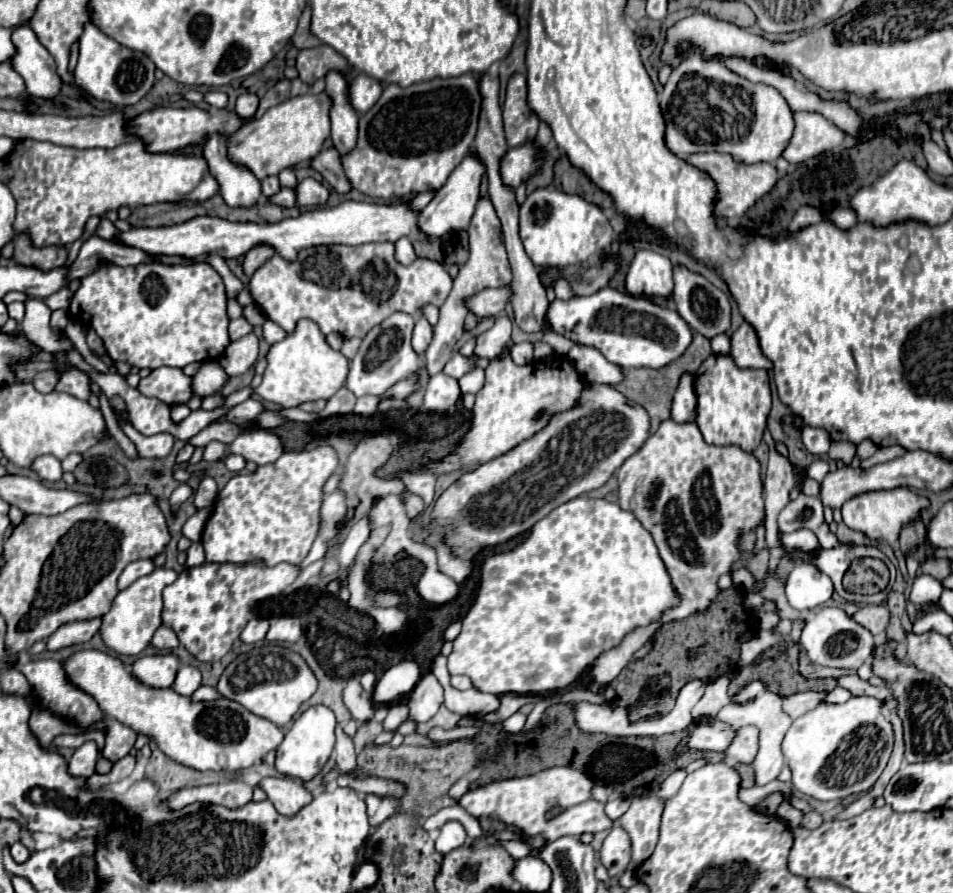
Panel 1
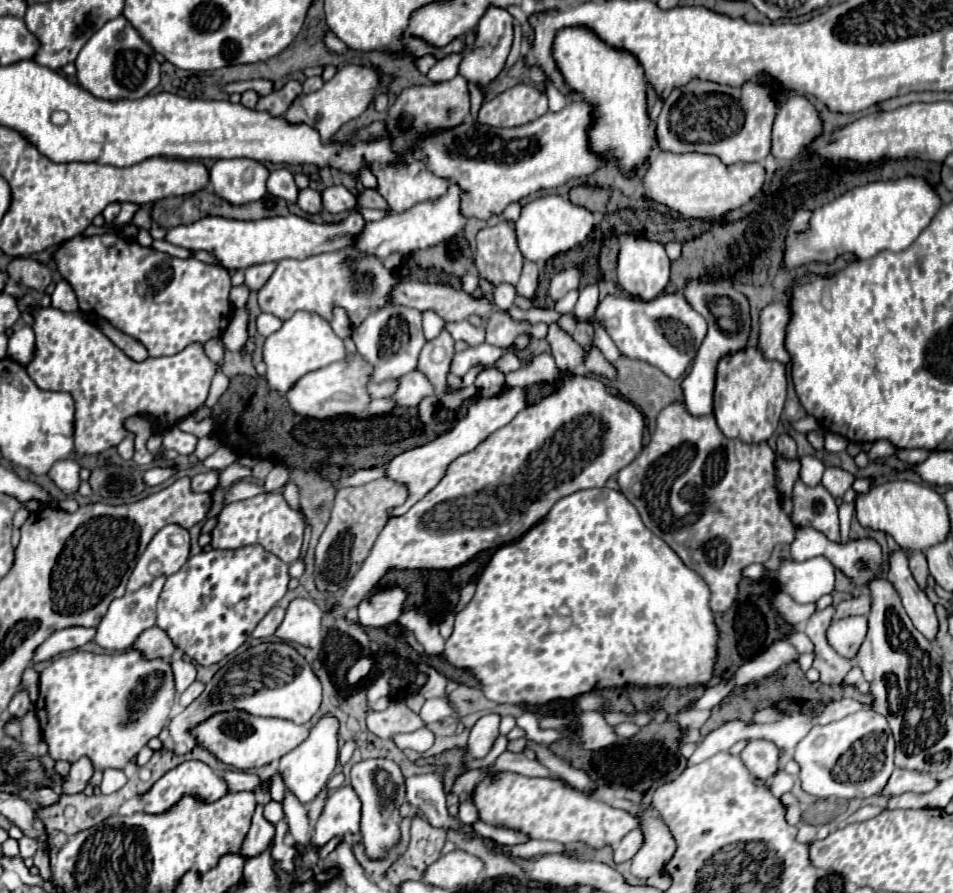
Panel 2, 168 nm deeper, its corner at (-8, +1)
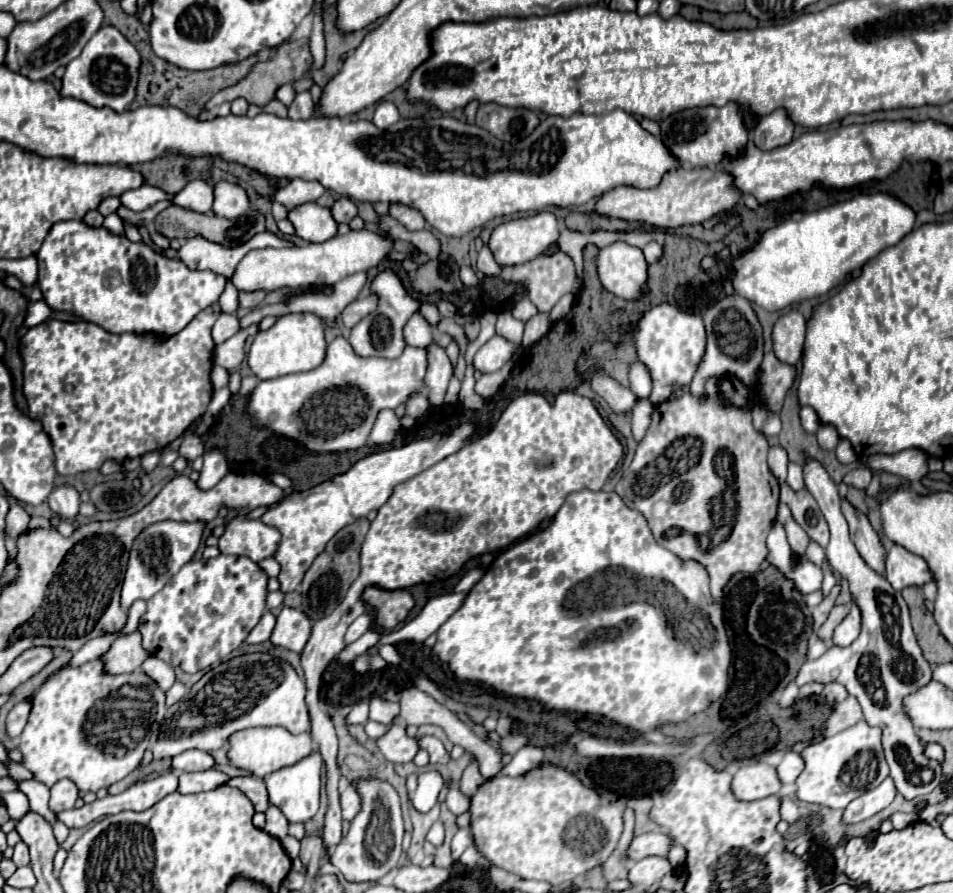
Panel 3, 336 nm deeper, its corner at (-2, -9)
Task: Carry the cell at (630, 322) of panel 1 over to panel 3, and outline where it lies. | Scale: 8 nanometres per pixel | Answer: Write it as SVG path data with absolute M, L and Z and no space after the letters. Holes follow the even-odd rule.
M660 303L640 317L638 325L632 331L632 341L636 345L640 361L650 367L652 383L654 383L650 399L656 405L668 399L670 391L666 391L666 385L686 385L692 381L704 357L706 331L704 331L702 317L684 313L678 307L672 307L668 303Z

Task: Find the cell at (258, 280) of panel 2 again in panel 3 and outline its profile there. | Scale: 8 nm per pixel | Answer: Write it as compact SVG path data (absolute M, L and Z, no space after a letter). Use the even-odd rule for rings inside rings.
M254 291L254 293L240 293L240 307L244 309L254 309L264 301L266 293L264 291Z

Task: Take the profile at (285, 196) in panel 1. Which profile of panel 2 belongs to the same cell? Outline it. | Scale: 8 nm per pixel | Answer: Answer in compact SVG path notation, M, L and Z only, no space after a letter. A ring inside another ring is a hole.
M306 187L298 193L298 207L306 213L318 213L322 209L322 201L320 201L320 193Z

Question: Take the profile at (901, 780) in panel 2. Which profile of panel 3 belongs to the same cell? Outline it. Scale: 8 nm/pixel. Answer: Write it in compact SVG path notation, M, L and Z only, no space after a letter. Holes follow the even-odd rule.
M888 777L876 789L870 789L864 795L856 797L852 803L848 803L848 807L844 809L844 815L842 815L842 823L852 825L852 823L872 817L878 811L886 809L894 797L896 797L896 787L894 787L892 779Z

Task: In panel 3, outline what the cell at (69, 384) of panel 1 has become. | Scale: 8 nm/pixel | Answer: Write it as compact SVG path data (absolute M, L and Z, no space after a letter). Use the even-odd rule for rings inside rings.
M218 305L206 307L204 311L200 311L200 315L196 315L196 319L192 319L192 323L188 323L188 327L184 327L184 331L172 335L172 339L156 339L156 335L136 335L136 333L124 333L124 335L116 335L110 331L104 331L102 327L94 325L94 323L86 323L86 321L58 321L58 319L48 319L36 327L30 327L22 337L20 337L20 357L22 357L22 365L24 365L24 397L28 401L28 417L34 421L42 423L44 433L50 437L52 441L52 449L54 449L54 457L56 457L56 471L58 475L76 475L82 471L92 471L92 469L100 469L100 465L106 459L114 459L118 463L124 463L128 459L134 457L142 457L144 453L150 451L160 451L164 449L168 443L172 443L176 437L180 437L194 419L198 419L200 415L204 415L210 399L212 399L212 381L210 381L210 369L212 369L212 325L216 321L216 317L220 315Z

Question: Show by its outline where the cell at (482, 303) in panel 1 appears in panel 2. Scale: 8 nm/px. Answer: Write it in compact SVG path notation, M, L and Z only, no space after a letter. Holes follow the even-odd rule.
M408 281L408 283L402 283L398 285L394 291L392 291L392 303L394 305L406 305L406 307L414 307L418 311L434 311L436 315L440 315L442 319L446 321L462 321L470 315L478 315L482 319L482 323L486 323L496 305L490 303L486 299L486 295L482 297L474 297L472 293L466 293L462 289L454 289L450 285L432 285L432 283L420 283L420 281Z

